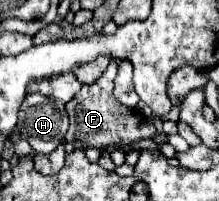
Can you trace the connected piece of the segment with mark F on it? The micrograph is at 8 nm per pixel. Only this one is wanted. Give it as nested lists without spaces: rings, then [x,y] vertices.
[[[111,60],[107,70],[93,82],[93,84],[83,84],[81,90],[65,104],[65,110],[69,114],[69,132],[67,132],[67,142],[73,144],[75,148],[87,150],[87,148],[105,148],[109,144],[121,144],[129,146],[131,142],[137,142],[141,138],[151,138],[155,136],[155,126],[141,116],[137,110],[129,110],[127,106],[115,102],[115,96],[111,94],[111,86],[117,74],[117,62]]]

